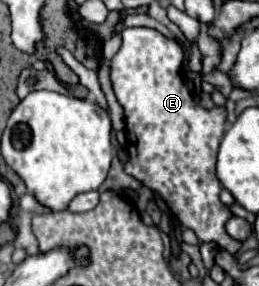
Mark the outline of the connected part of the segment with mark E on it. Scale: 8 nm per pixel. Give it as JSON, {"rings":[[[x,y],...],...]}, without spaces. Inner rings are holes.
{"rings":[[[146,27],[122,31],[122,47],[110,61],[110,81],[116,99],[124,109],[124,123],[128,133],[128,159],[124,163],[124,171],[156,191],[176,213],[180,223],[192,229],[202,243],[216,243],[228,253],[238,253],[242,241],[232,239],[226,233],[226,221],[232,217],[232,211],[218,197],[222,187],[214,169],[218,143],[226,127],[226,109],[200,107],[200,103],[194,99],[194,93],[188,89],[184,75],[180,73],[182,61],[182,47],[176,41],[166,39],[162,33]]]}

